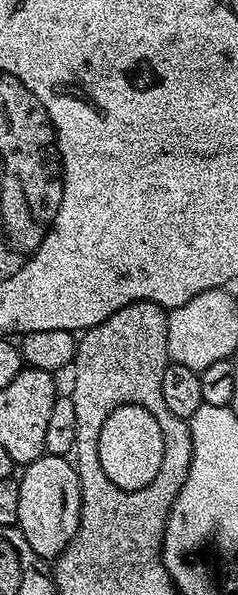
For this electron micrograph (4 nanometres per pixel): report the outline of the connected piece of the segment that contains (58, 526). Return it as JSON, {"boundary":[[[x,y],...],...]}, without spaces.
{"boundary":[[[45,455],[23,466],[19,474],[18,519],[20,534],[41,559],[55,559],[68,546],[80,526],[80,476],[67,456]]]}

